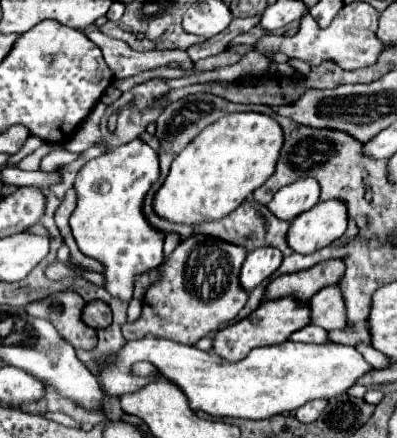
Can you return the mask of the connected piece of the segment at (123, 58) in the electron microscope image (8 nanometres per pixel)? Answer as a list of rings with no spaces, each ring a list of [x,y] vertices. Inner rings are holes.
[[[90,26],[84,30],[88,38],[102,50],[106,64],[112,68],[114,76],[128,78],[142,70],[150,70],[156,66],[168,66],[172,62],[178,64],[184,72],[194,72],[194,62],[188,58],[184,50],[154,50],[154,52],[136,52],[126,42],[114,40],[102,34],[98,28]]]

